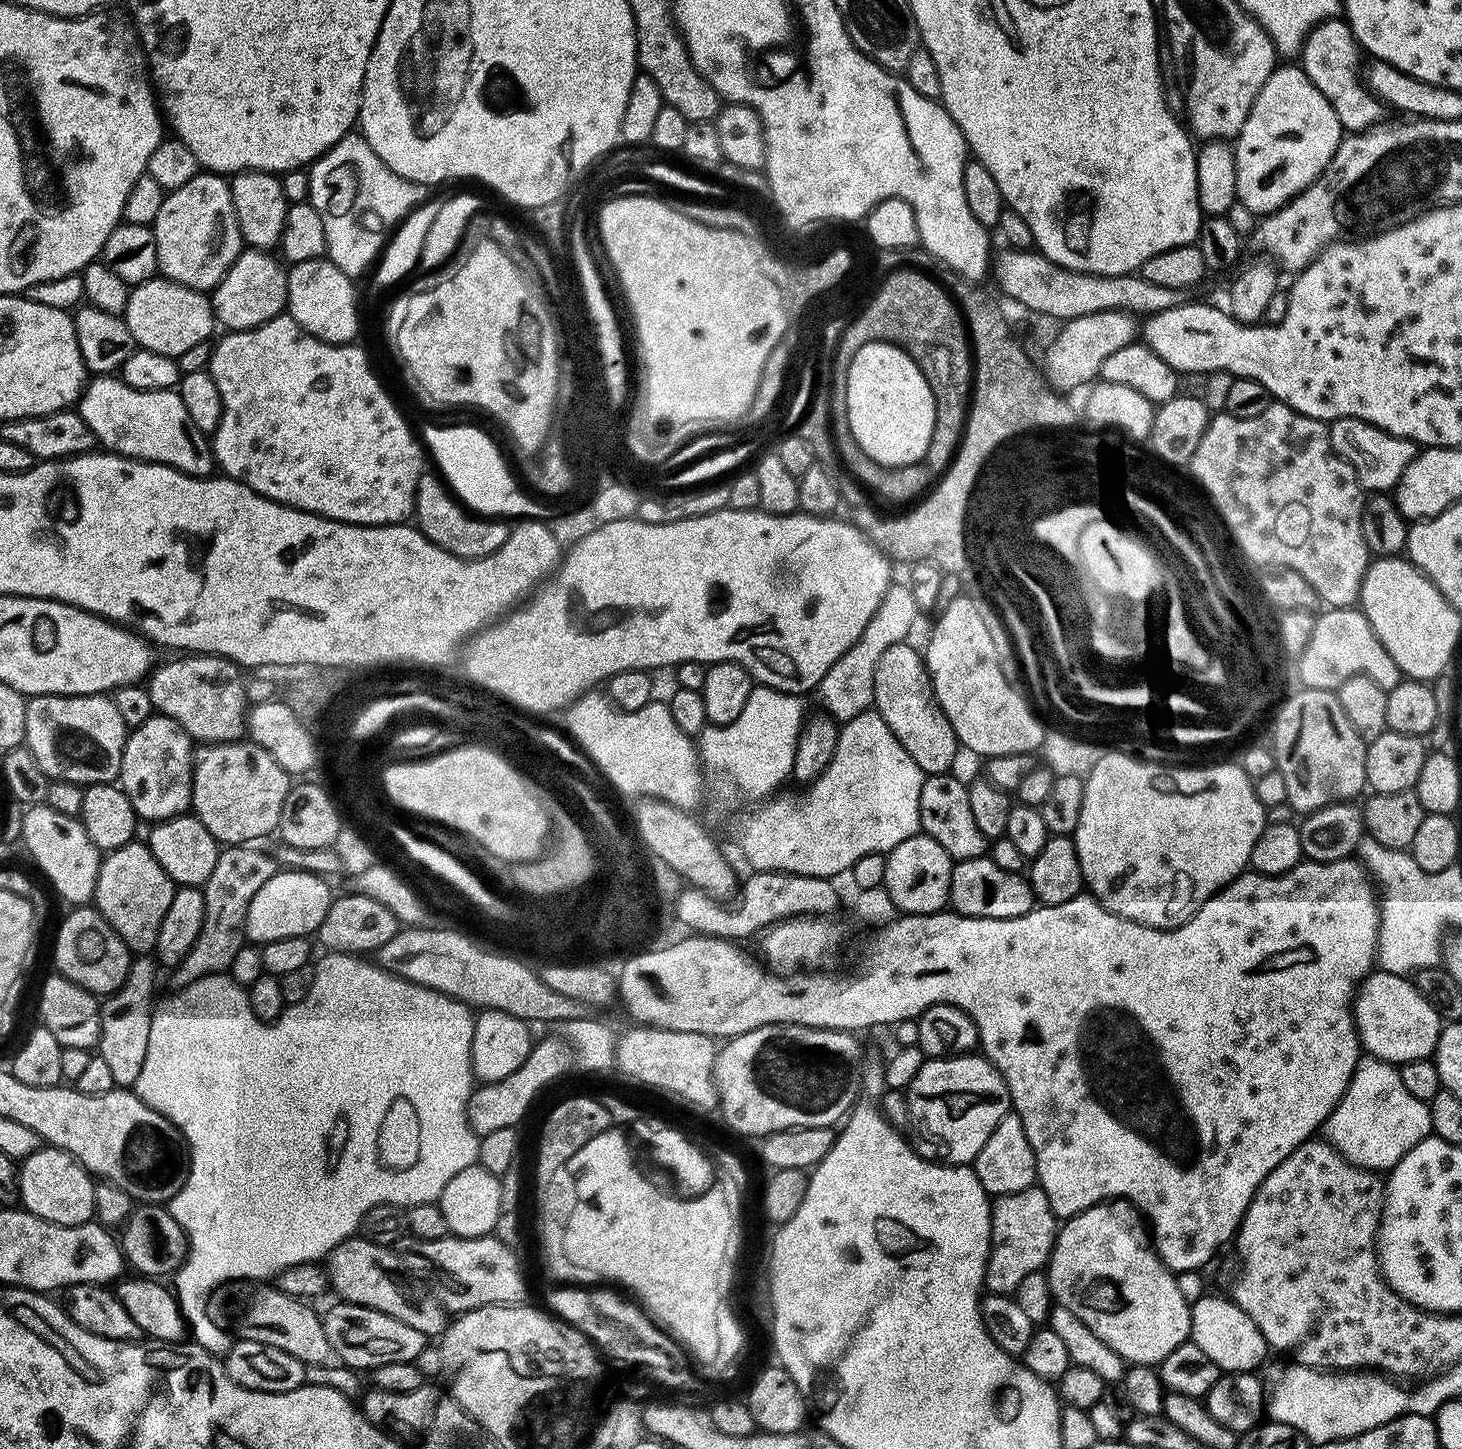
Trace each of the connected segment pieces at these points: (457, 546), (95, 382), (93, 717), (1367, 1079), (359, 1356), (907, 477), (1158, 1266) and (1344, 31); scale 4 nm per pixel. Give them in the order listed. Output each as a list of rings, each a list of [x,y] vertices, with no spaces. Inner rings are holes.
[[[425,474],[420,477],[416,487],[414,524],[427,540],[434,542],[434,546],[463,560],[481,560],[483,556],[492,556],[510,535],[509,525],[504,525],[507,523],[503,519],[473,514],[453,495],[448,484],[436,474]]]
[[[96,374],[85,383],[78,401],[81,418],[90,426],[95,443],[101,449],[114,452],[118,456],[129,456],[131,460],[143,460],[145,464],[165,464],[188,476],[211,477],[214,472],[214,457],[209,437],[198,426],[182,406],[179,391],[139,392],[130,387],[116,374]]]
[[[107,695],[33,696],[24,709],[24,744],[49,781],[65,780],[81,786],[119,781],[126,729]]]
[[[1365,1055],[1358,1062],[1346,1094],[1342,1094],[1338,1106],[1324,1123],[1322,1136],[1350,1163],[1380,1174],[1391,1170],[1431,1132],[1428,1104],[1414,1098],[1414,1094],[1409,1094],[1406,1086],[1402,1086],[1399,1067],[1376,1056]]]
[[[336,1302],[322,1319],[335,1358],[352,1368],[371,1370],[390,1362],[415,1362],[426,1343],[426,1337],[414,1326],[366,1306]]]
[[[833,415],[831,429],[832,440],[836,443],[836,454],[844,471],[857,484],[867,489],[873,497],[876,495],[878,499],[885,500],[888,504],[904,504],[903,506],[908,506],[917,498],[923,497],[939,481],[940,477],[947,472],[948,465],[951,464],[952,457],[956,455],[957,450],[957,448],[944,448],[944,444],[940,444],[940,448],[928,448],[926,454],[918,462],[907,464],[901,468],[885,468],[871,460],[861,448],[850,446],[848,422],[843,415]]]
[[[1097,1206],[1088,1208],[1085,1212],[1080,1212],[1077,1216],[1069,1216],[1063,1221],[1062,1227],[1056,1234],[1056,1247],[1052,1250],[1052,1258],[1046,1265],[1048,1281],[1051,1282],[1053,1289],[1058,1293],[1058,1300],[1061,1305],[1070,1310],[1074,1310],[1074,1314],[1078,1314],[1078,1318],[1082,1318],[1082,1322],[1086,1322],[1090,1326],[1090,1330],[1094,1330],[1094,1334],[1098,1334],[1098,1338],[1102,1338],[1102,1342],[1106,1342],[1106,1346],[1110,1346],[1110,1350],[1117,1352],[1129,1365],[1147,1364],[1149,1366],[1159,1366],[1166,1358],[1166,1354],[1170,1354],[1173,1350],[1178,1350],[1178,1346],[1182,1346],[1184,1341],[1189,1339],[1192,1334],[1192,1310],[1190,1307],[1189,1297],[1184,1297],[1184,1292],[1180,1289],[1177,1273],[1171,1268],[1164,1265],[1163,1260],[1151,1247],[1143,1248],[1136,1241],[1136,1236],[1111,1212],[1111,1207]]]
[[[1342,18],[1324,20],[1312,28],[1310,35],[1304,40],[1300,51],[1300,66],[1304,73],[1314,82],[1327,98],[1334,112],[1338,115],[1341,129],[1347,133],[1365,132],[1381,123],[1386,113],[1383,101],[1377,99],[1363,82],[1362,49],[1347,21]]]

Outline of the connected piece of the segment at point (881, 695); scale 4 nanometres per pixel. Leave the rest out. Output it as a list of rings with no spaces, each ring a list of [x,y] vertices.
[[[905,642],[890,646],[886,654],[882,654],[878,662],[878,670],[874,672],[874,710],[890,726],[894,738],[902,742],[902,750],[918,762],[918,766],[929,776],[939,776],[947,773],[948,768],[956,760],[956,748],[958,741],[954,734],[954,726],[946,718],[942,706],[937,702],[936,695],[932,689],[932,673],[929,672],[925,657],[916,648],[911,648],[911,643]]]

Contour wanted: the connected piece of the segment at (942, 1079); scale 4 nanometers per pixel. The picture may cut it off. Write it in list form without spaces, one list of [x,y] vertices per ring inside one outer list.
[[[983,1054],[925,1059],[922,1070],[918,1070],[916,1077],[908,1083],[906,1099],[911,1127],[916,1127],[917,1134],[928,1143],[919,1145],[920,1155],[937,1164],[953,1166],[968,1166],[975,1161],[978,1150],[986,1146],[986,1138],[994,1134],[994,1126],[1002,1122],[1002,1118],[1012,1106],[1012,1099],[1002,1074]]]

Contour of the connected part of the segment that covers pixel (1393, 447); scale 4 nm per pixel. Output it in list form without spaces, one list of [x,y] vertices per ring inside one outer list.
[[[1358,418],[1333,420],[1328,424],[1328,433],[1330,446],[1352,467],[1361,488],[1372,494],[1391,493],[1418,451],[1418,445],[1414,441],[1390,434]]]

